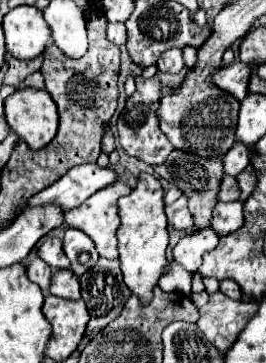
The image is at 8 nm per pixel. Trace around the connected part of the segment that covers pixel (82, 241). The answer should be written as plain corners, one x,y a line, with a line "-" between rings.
74,228
66,230
64,252
66,252
66,256
70,260
70,268
76,276
82,276
90,268
94,268
94,264
98,262
98,252
94,248
94,242
84,232
74,230

